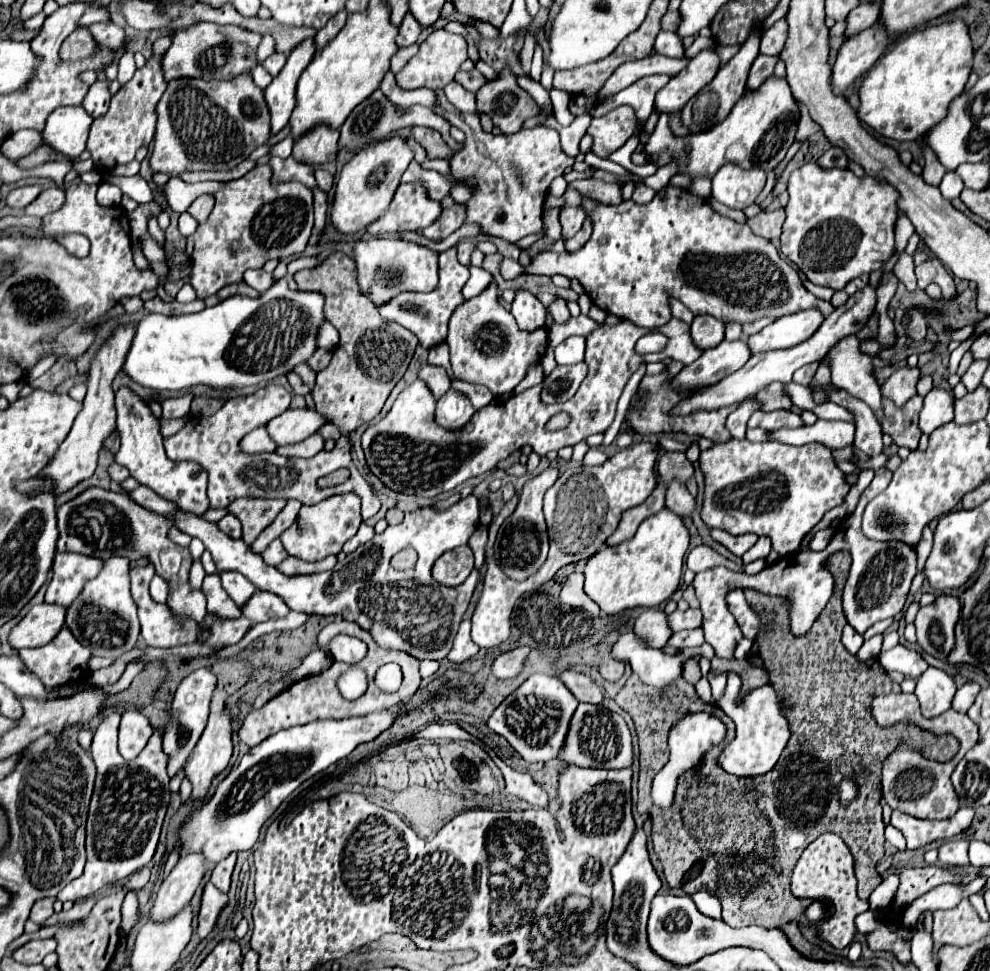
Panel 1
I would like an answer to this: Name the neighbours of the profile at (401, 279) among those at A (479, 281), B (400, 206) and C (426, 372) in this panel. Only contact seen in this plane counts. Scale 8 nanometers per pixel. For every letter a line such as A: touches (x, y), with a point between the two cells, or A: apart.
A: apart
B: touches (379, 236)
C: apart

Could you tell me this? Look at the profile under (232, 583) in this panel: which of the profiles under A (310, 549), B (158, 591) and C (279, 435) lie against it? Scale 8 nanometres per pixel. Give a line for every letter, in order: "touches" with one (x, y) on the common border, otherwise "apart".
A: apart
B: apart
C: apart

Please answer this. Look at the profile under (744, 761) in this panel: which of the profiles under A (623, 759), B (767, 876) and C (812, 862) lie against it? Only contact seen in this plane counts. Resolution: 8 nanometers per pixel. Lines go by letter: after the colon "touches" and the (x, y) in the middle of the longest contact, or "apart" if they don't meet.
A: apart
B: touches (736, 732)
C: apart

